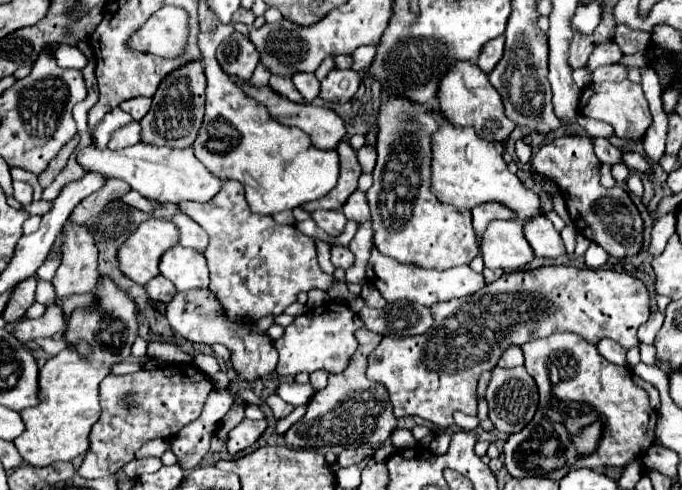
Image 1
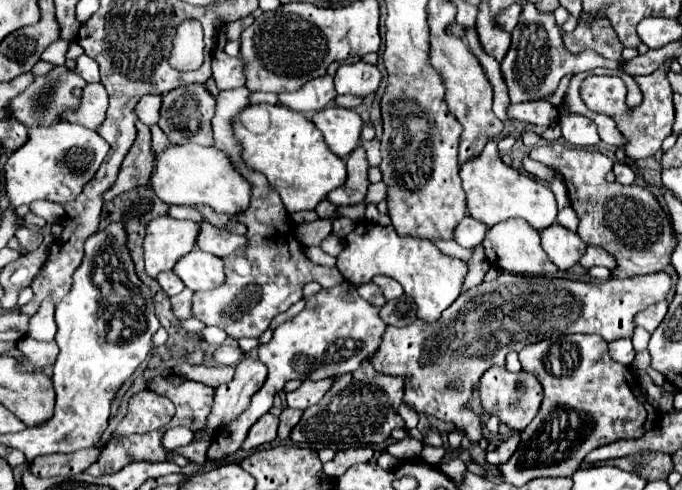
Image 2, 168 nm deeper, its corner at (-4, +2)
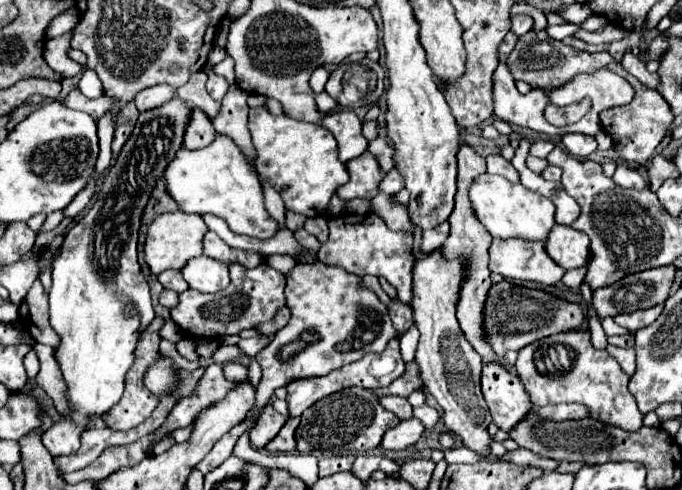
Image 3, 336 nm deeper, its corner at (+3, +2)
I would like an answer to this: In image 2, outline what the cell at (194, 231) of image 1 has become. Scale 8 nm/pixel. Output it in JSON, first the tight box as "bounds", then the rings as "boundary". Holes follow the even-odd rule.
{"bounds":[196,222,246,256],"boundary":[[[198,222],[200,234],[196,238],[196,248],[210,252],[214,256],[228,256],[236,250],[236,246],[242,246],[246,242],[244,236],[228,232],[228,230],[218,230],[210,222]]]}

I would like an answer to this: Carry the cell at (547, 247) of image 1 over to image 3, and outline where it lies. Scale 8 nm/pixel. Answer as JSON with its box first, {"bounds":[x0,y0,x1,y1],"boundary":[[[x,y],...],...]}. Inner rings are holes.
{"bounds":[545,224,591,270],"boundary":[[[561,224],[553,226],[545,248],[547,248],[547,254],[555,262],[559,262],[559,266],[563,266],[565,270],[587,266],[591,256],[589,238],[583,232],[571,226],[561,226]]]}

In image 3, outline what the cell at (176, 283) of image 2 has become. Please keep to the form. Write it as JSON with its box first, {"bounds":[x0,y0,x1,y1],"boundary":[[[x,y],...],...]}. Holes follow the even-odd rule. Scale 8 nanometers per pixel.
{"bounds":[159,270,187,292],"boundary":[[[165,270],[161,276],[159,276],[159,282],[169,288],[169,290],[175,290],[175,292],[183,292],[187,286],[187,282],[183,280],[183,274],[177,272],[177,270]]]}

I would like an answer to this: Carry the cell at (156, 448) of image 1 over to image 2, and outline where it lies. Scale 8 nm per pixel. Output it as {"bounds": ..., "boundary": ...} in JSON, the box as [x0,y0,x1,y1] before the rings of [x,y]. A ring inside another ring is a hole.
{"bounds":[162,428,192,452],"boundary":[[[168,428],[162,436],[162,446],[166,452],[186,446],[188,442],[192,442],[192,432],[188,428]]]}

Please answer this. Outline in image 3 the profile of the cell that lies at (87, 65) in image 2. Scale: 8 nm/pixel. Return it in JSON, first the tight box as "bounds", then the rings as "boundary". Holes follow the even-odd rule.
{"bounds":[79,68,103,98],"boundary":[[[85,68],[83,72],[83,78],[79,82],[79,90],[87,96],[87,98],[99,98],[103,96],[103,86],[101,86],[101,80],[93,74],[93,70]]]}

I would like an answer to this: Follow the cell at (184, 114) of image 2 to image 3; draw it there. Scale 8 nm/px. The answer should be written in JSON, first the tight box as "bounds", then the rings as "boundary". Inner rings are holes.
{"bounds":[183,108,217,150],"boundary":[[[193,108],[193,116],[191,116],[191,122],[185,132],[185,142],[183,142],[185,148],[189,148],[189,150],[205,148],[215,140],[215,134],[217,132],[215,132],[211,120],[201,110]]]}

